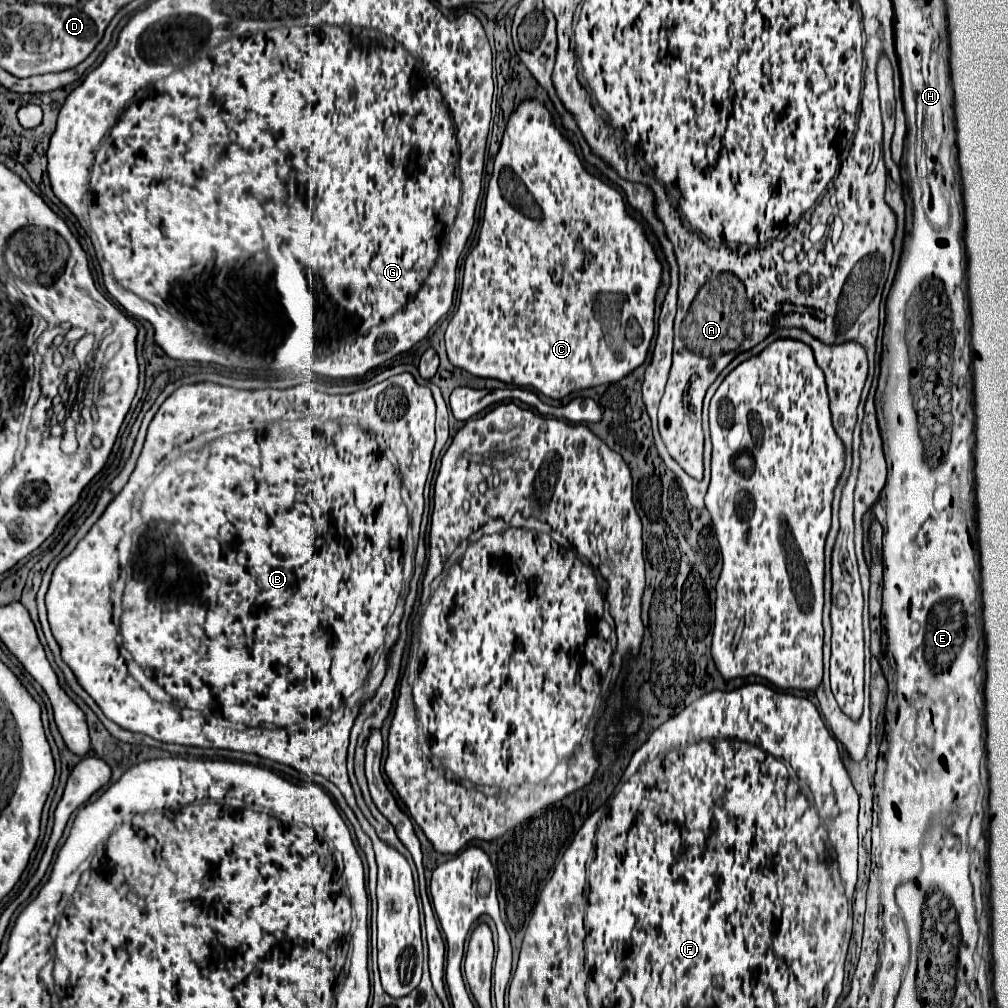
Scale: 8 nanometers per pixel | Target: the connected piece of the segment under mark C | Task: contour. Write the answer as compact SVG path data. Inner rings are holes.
M536 98L524 100L510 114L500 150L494 158L478 244L466 258L460 304L444 335L448 358L456 368L478 378L496 378L520 388L534 388L554 400L562 400L576 390L618 382L644 364L654 336L656 290L662 284L662 264L656 248L646 238L644 226L628 214L624 196L590 174L582 166L582 160L552 160L552 152L574 152L570 148L572 142L554 124L544 102ZM504 168L510 168L518 178L524 176L520 180L526 192L496 186ZM590 220L598 220L594 232L604 240L604 246L596 256L586 258L582 272L570 270L570 254ZM632 324L638 324L642 330L640 344L634 344L626 336Z

